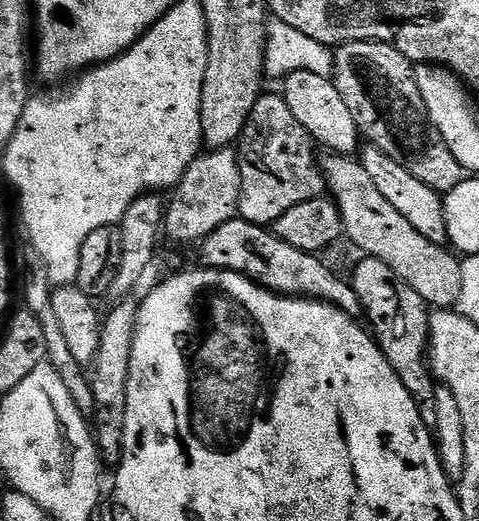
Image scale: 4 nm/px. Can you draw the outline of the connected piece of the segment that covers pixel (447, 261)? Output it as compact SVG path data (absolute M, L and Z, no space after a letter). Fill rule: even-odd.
M327 155L324 175L329 195L340 210L345 239L350 239L359 248L359 253L388 262L388 266L392 266L392 270L396 270L396 274L400 274L400 278L404 278L431 309L453 309L460 294L462 265L459 257L445 247L428 242L428 238L424 238L424 234L420 234L420 230L416 230L416 226L412 226L412 222L380 194L380 190L376 190L376 182L368 178L368 170L364 170L357 159Z

